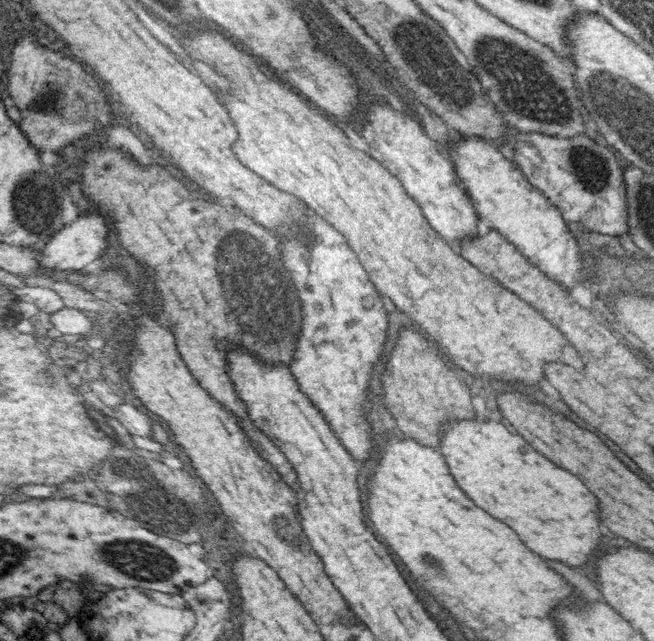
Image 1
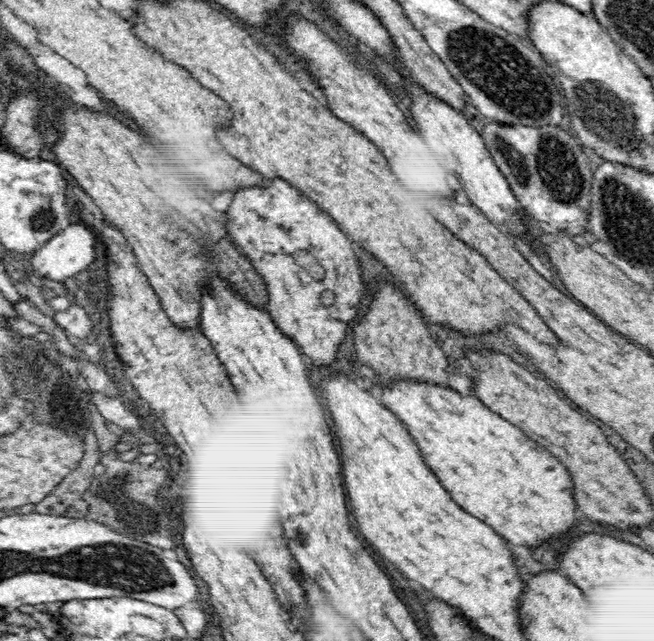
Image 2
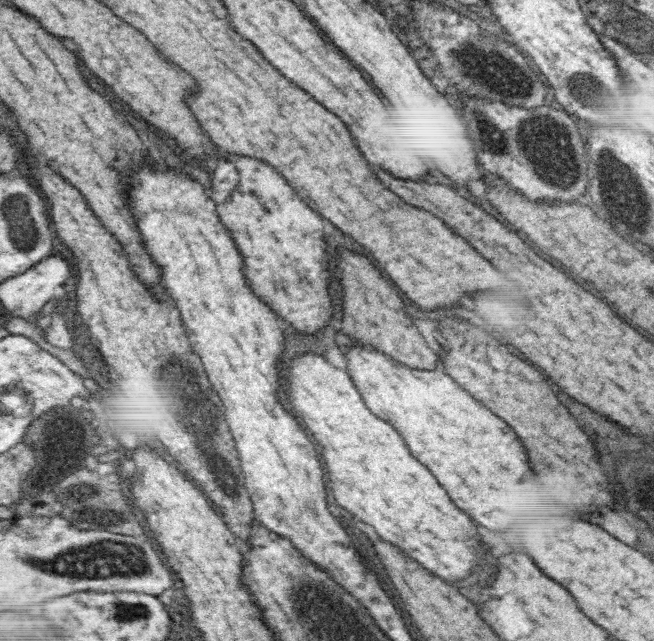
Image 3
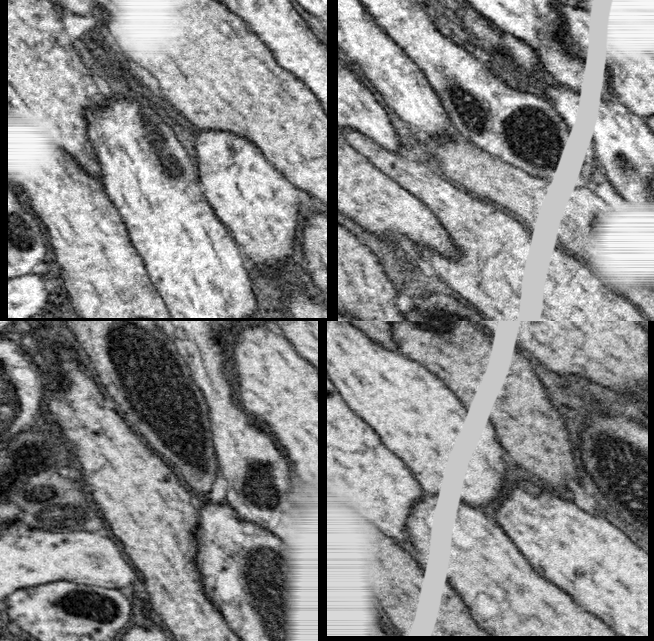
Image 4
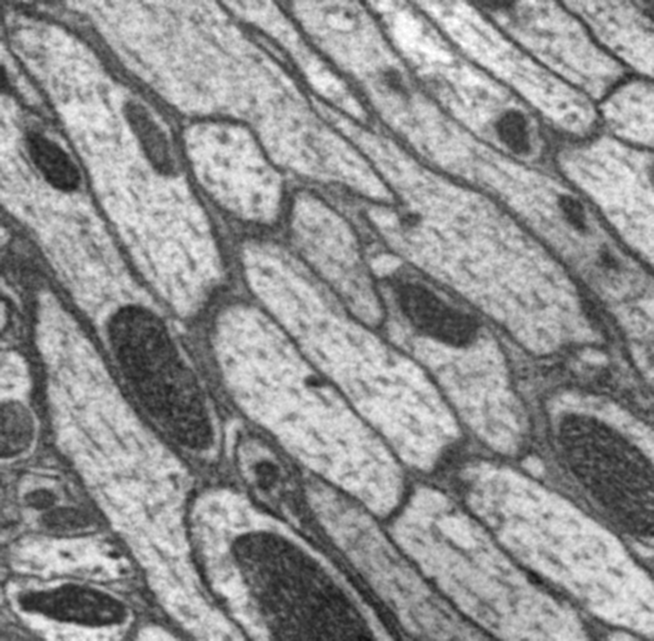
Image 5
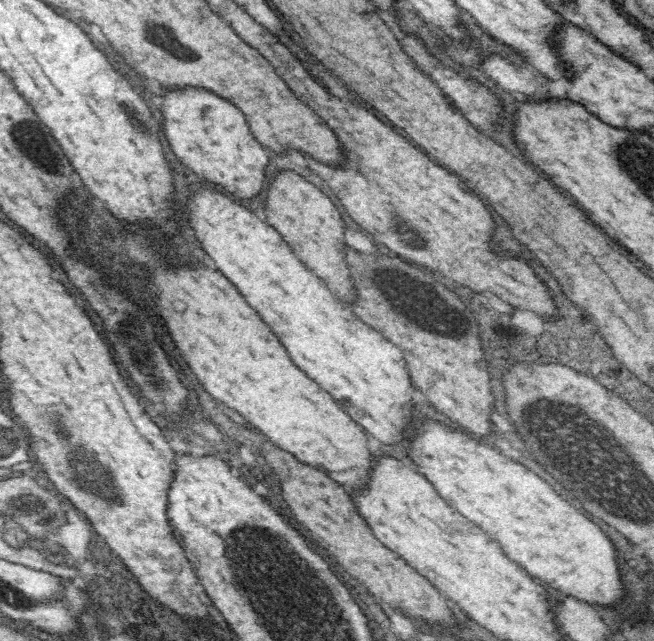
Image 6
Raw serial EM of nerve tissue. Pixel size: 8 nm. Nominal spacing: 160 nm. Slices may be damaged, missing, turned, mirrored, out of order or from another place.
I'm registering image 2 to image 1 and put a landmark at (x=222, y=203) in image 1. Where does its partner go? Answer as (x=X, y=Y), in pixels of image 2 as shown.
(x=219, y=205)

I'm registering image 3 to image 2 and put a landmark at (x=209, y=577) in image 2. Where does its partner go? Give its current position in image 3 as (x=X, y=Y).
(x=200, y=562)

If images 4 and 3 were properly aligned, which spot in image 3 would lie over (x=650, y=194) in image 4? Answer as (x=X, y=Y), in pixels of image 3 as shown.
(x=628, y=192)

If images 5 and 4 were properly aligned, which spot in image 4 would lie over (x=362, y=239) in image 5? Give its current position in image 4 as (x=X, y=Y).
(x=364, y=237)

